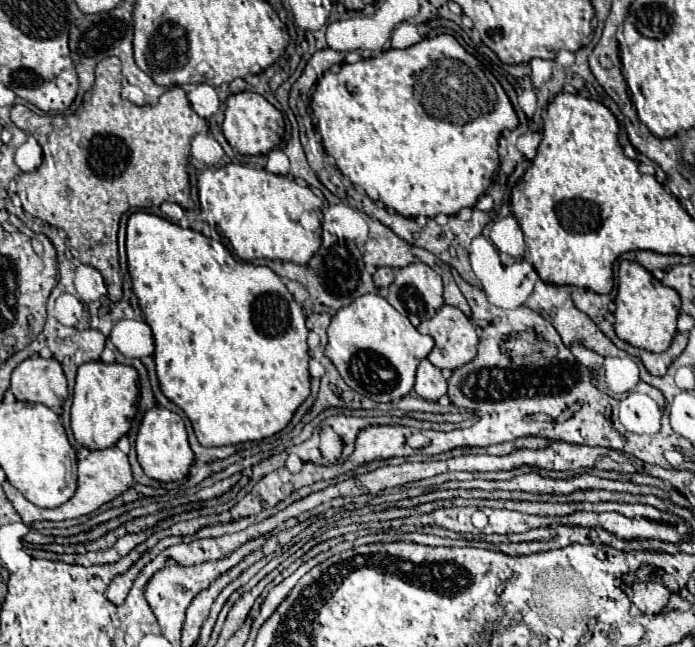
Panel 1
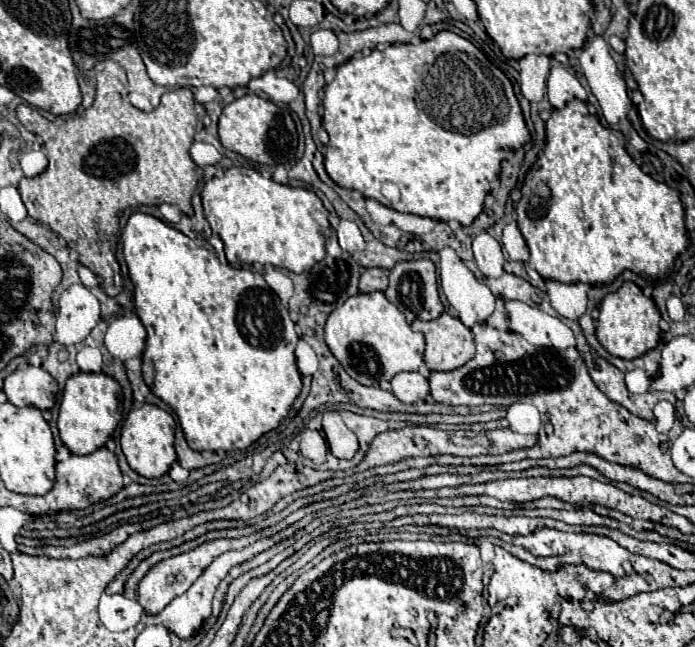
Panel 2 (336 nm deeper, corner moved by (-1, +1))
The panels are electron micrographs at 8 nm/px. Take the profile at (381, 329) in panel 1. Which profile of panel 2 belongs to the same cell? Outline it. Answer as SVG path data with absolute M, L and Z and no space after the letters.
M368 292L350 296L342 306L334 308L324 326L324 340L344 370L364 386L378 386L382 380L390 382L398 372L416 372L422 366L424 356L424 334L412 332L404 314L386 300L382 292Z

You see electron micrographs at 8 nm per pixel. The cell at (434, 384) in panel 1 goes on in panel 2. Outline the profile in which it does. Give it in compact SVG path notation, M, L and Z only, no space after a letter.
M400 372L390 380L390 386L402 404L416 404L430 394L428 380L420 372Z

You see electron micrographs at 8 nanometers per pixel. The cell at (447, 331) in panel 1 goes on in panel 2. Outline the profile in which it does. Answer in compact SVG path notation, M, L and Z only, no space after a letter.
M446 312L430 322L414 320L412 330L426 336L424 364L428 370L456 370L474 356L472 330Z

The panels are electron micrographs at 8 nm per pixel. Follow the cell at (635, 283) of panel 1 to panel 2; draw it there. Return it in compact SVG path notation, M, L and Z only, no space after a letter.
M624 282L620 290L604 296L604 300L600 302L596 338L608 350L608 354L616 358L634 360L650 352L658 346L660 340L660 312L654 300L646 298L634 282Z

